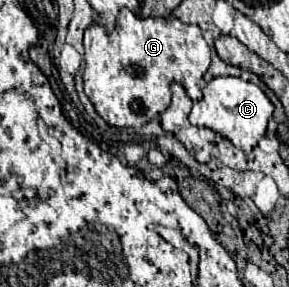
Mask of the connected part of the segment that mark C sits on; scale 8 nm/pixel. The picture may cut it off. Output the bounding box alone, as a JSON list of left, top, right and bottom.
[189,77,273,153]

